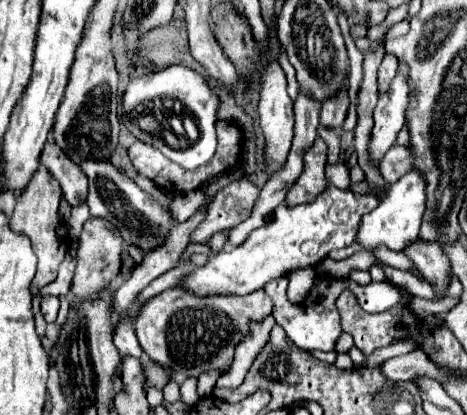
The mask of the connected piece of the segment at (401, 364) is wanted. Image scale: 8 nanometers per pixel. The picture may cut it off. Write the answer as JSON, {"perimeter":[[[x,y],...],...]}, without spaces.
{"perimeter":[[[416,350],[408,356],[396,356],[396,358],[386,360],[382,364],[382,374],[394,382],[414,380],[424,374],[432,374],[428,378],[434,378],[438,382],[446,382],[450,376],[448,370],[440,370],[436,364],[432,364],[432,360],[428,360],[424,350]]]}

